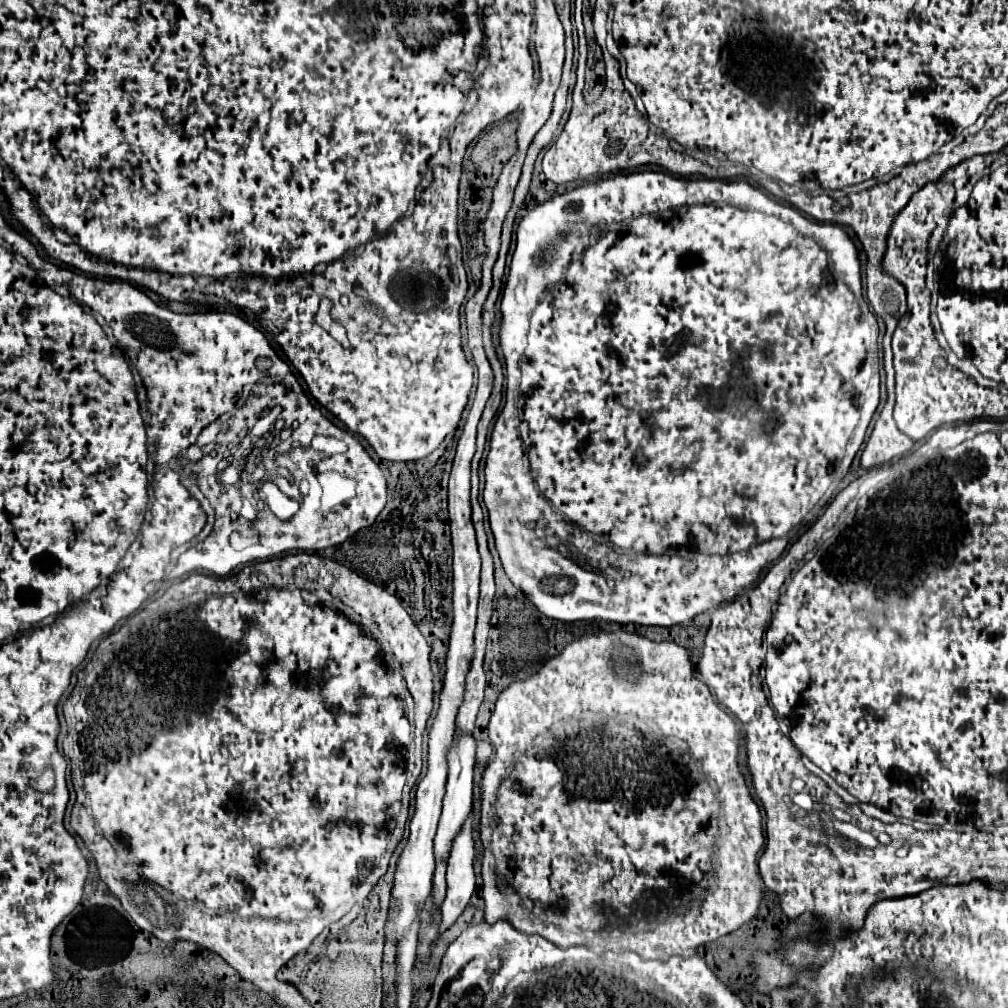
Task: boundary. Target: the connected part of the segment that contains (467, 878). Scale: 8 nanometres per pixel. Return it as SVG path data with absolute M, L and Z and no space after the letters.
M471 811L461 827L461 833L453 839L453 849L447 865L447 897L441 903L441 933L455 923L475 891L473 815L475 813Z

